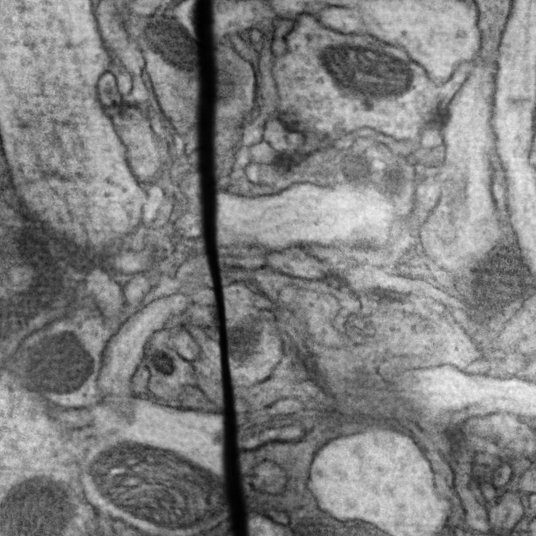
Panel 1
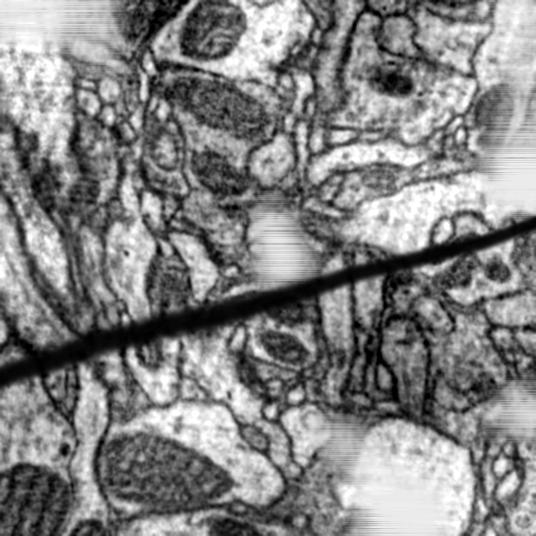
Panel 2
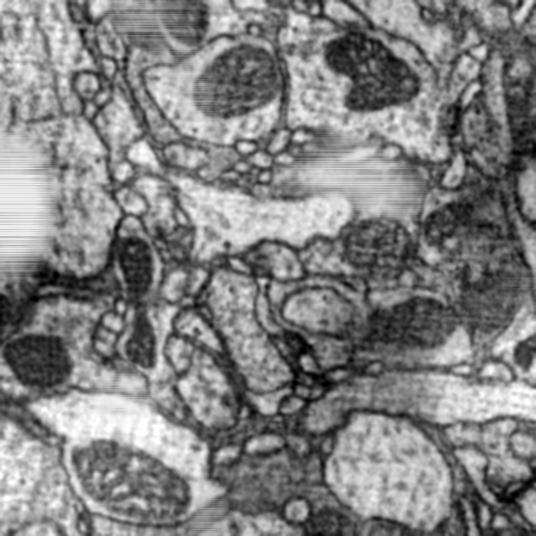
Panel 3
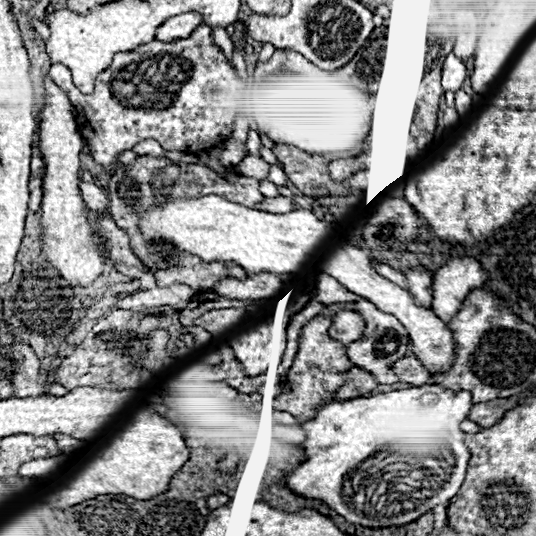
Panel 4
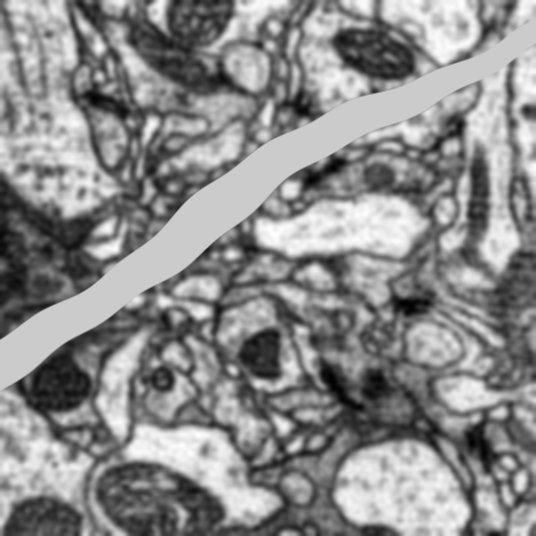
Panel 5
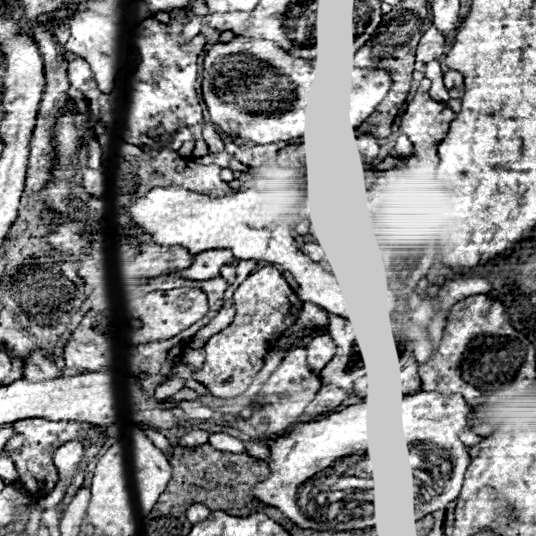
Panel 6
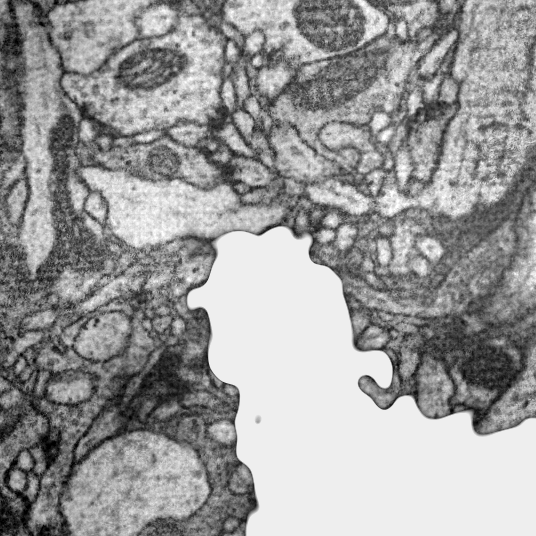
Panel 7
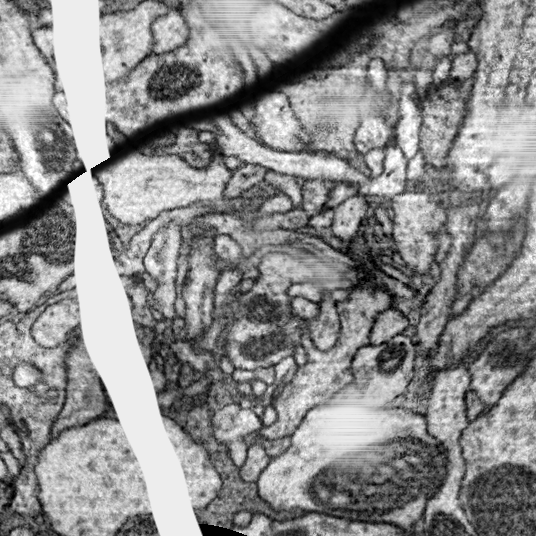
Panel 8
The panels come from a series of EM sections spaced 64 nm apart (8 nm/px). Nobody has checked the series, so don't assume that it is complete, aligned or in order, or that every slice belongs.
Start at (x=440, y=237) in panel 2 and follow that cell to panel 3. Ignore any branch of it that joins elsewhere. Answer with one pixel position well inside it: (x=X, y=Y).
(x=454, y=178)

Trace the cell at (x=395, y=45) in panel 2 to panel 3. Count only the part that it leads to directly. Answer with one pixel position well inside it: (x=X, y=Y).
(x=342, y=13)

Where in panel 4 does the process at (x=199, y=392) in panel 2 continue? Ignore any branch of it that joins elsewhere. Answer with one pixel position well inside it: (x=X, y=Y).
(x=358, y=381)

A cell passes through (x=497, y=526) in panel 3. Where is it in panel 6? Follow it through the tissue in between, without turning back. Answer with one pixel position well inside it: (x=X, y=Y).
(x=49, y=518)

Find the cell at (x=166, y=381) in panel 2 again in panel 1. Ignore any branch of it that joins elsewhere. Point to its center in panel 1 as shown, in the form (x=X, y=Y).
(x=169, y=373)

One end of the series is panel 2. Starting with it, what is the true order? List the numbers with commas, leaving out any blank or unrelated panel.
2, 8, 7, 5, 1, 4, 6, 3

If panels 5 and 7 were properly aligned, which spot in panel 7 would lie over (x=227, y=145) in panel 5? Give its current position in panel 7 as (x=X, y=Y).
(x=298, y=161)

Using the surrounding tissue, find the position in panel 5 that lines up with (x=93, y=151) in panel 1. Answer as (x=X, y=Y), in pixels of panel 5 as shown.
(x=68, y=141)

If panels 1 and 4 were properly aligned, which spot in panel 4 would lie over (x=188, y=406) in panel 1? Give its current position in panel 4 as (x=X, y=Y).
(x=359, y=392)

